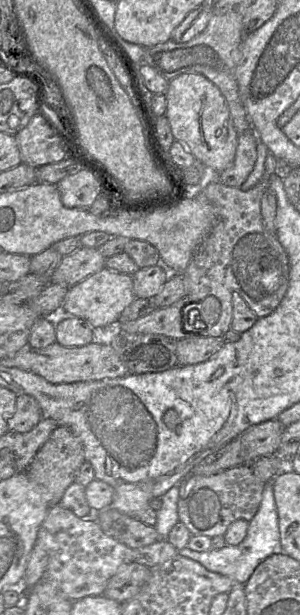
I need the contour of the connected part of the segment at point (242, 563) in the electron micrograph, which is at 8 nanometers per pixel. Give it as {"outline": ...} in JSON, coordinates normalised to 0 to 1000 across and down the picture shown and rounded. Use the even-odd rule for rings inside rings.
{"outline":[[[887,784],[873,802],[873,811],[850,839],[827,849],[827,862],[813,878],[787,886],[757,886],[737,893],[700,893],[687,898],[657,898],[630,891],[597,893],[603,904],[657,912],[690,927],[763,938],[793,950],[813,951],[850,924],[890,906],[940,899],[927,855],[923,824],[913,813],[903,784]]]}

